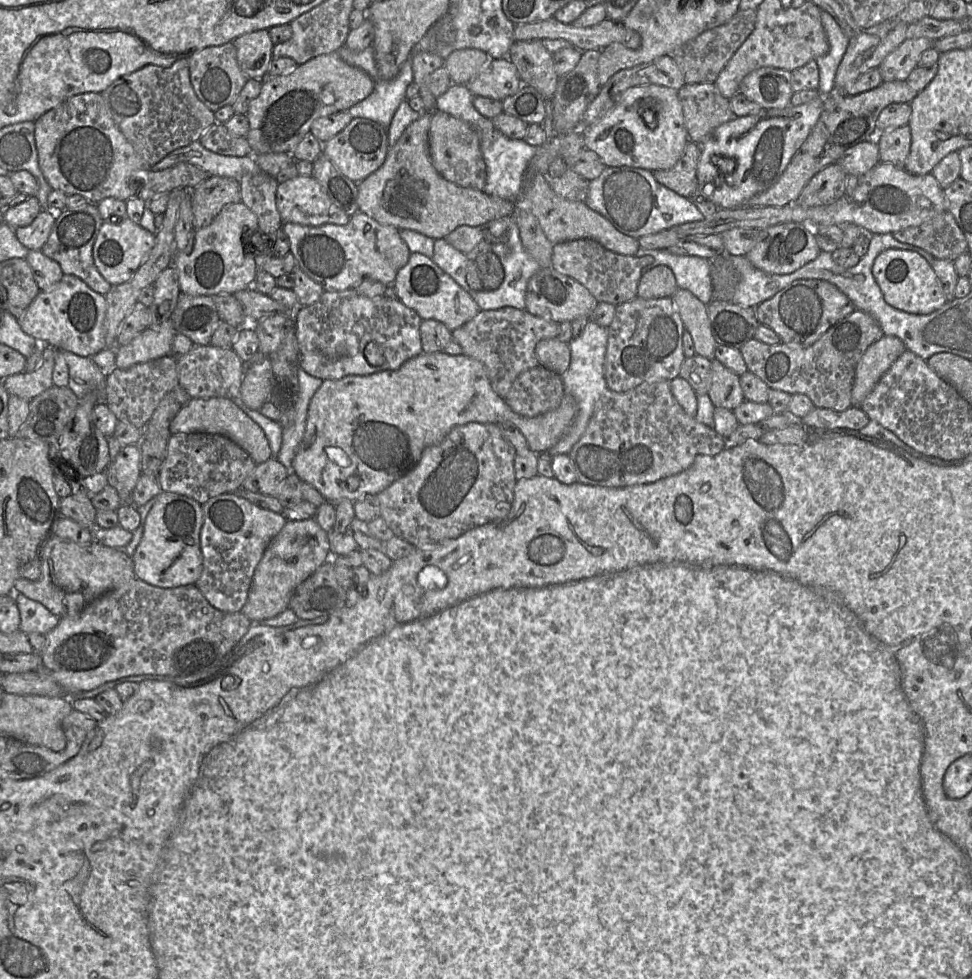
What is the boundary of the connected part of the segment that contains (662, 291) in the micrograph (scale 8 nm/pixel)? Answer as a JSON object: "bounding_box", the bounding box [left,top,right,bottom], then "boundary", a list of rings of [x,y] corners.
{"bounding_box":[637,265,677,299],"boundary":[[[660,265],[643,273],[639,281],[637,297],[643,299],[672,297],[677,289],[673,271]]]}

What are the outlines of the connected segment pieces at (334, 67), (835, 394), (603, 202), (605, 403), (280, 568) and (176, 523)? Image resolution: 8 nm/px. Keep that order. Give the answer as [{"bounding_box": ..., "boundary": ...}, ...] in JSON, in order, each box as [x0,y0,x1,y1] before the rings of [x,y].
[{"bounding_box":[246,52,375,155],"boundary":[[[333,52],[310,59],[293,70],[277,77],[266,77],[260,93],[249,104],[246,116],[249,120],[249,131],[246,138],[252,149],[252,155],[289,152],[310,133],[311,125],[318,118],[348,111],[352,106],[367,98],[374,90],[375,80],[365,71],[347,64]]]},{"bounding_box":[740,310,883,411],"boundary":[[[855,310],[831,326],[809,347],[790,346],[782,342],[769,345],[753,338],[740,348],[740,352],[747,371],[759,377],[770,389],[790,395],[804,394],[815,407],[844,411],[852,406],[851,392],[859,361],[868,347],[883,336],[873,316]]]},{"bounding_box":[586,166,705,239],"boundary":[[[606,166],[599,177],[588,182],[586,203],[619,232],[635,239],[705,218],[689,198],[658,183],[652,171],[628,166]]]},{"bounding_box":[569,381,727,488],"boundary":[[[670,381],[644,382],[624,393],[610,389],[595,404],[589,424],[569,457],[577,482],[622,488],[653,483],[682,472],[699,455],[713,456],[727,446],[714,428],[688,415],[673,396]]]},{"bounding_box":[241,518,330,623],"boundary":[[[315,518],[287,520],[281,531],[271,540],[258,563],[248,599],[241,612],[252,623],[279,615],[289,607],[295,589],[330,559],[328,532],[320,527]]]},{"bounding_box":[132,492,203,588],"boundary":[[[160,492],[146,517],[143,536],[132,556],[136,578],[160,588],[195,584],[203,570],[200,543],[202,525],[200,503],[184,495]]]}]

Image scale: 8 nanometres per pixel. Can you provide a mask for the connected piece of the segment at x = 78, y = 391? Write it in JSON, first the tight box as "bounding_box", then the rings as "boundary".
{"bounding_box":[61,350,108,403],"boundary":[[[61,350],[68,369],[68,387],[81,400],[91,390],[97,389],[101,393],[99,403],[104,403],[104,381],[108,373],[95,364],[91,357],[78,356],[74,353]]]}

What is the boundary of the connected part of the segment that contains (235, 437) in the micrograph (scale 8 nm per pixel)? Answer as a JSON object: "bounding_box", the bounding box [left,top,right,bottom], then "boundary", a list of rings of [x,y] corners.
{"bounding_box":[169,397,272,464],"boundary":[[[228,397],[192,398],[171,421],[169,431],[171,435],[195,432],[221,434],[244,449],[256,464],[264,463],[272,457],[264,431]]]}

